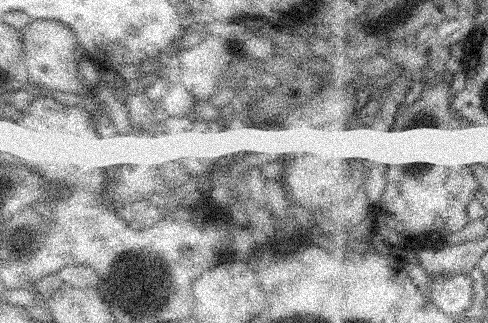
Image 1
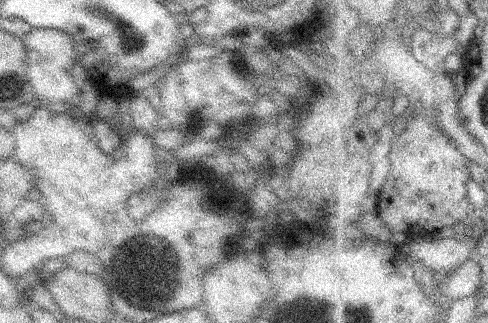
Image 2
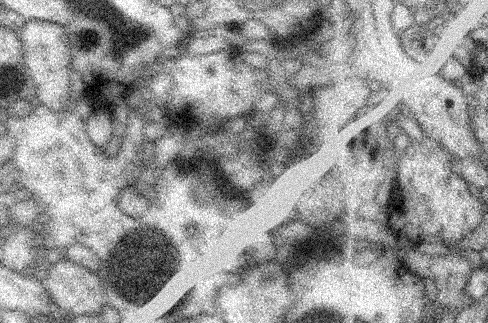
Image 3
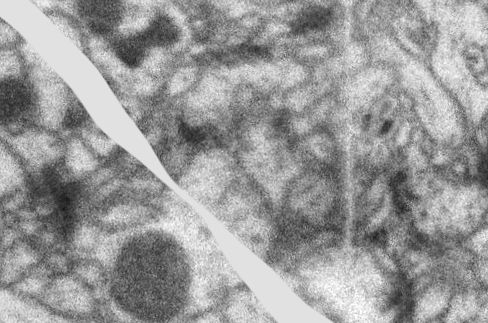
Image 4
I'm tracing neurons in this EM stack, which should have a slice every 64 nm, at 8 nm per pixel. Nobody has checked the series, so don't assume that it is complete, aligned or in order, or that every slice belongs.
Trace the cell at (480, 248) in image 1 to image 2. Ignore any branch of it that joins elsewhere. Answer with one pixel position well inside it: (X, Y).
(443, 257)

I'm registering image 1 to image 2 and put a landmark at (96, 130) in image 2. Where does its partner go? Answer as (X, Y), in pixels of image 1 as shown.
(97, 118)

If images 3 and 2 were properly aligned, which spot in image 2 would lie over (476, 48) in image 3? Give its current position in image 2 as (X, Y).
(471, 43)

